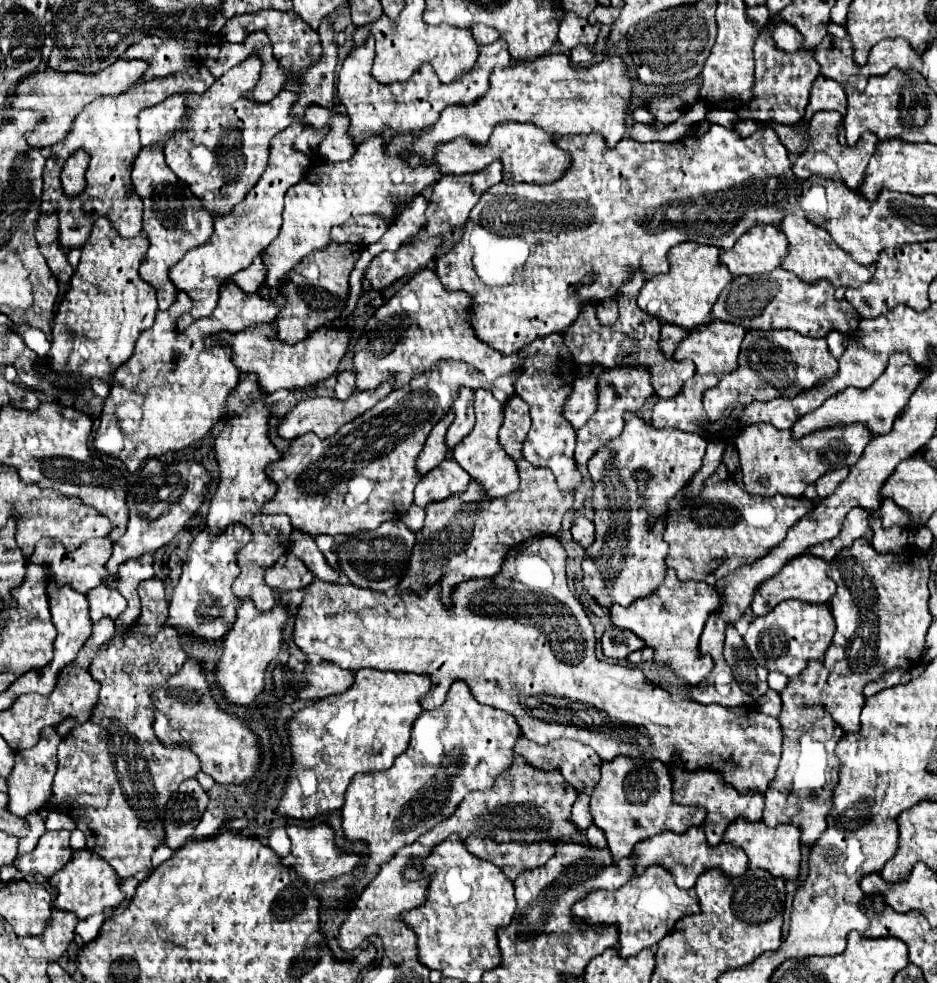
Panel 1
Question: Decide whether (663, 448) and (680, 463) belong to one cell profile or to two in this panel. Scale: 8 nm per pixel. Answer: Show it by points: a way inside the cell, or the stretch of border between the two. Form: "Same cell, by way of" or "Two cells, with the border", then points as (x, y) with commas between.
Same cell, by way of (680, 455)

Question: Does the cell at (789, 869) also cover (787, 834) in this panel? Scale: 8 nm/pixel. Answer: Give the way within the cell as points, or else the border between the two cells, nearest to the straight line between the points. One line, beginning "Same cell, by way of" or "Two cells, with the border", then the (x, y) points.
Same cell, by way of (784, 867)

